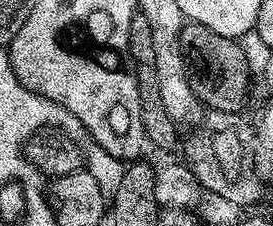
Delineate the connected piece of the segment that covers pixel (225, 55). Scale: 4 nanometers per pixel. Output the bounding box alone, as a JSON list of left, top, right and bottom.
[179,21,251,116]

